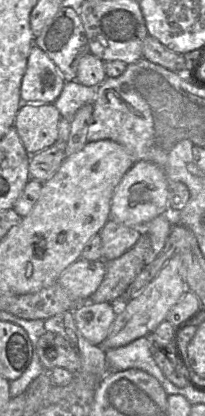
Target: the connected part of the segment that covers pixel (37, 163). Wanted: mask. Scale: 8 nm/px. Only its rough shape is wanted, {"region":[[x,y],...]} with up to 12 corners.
{"region":[[66,143],[30,154],[30,179],[45,182],[66,157]]}

